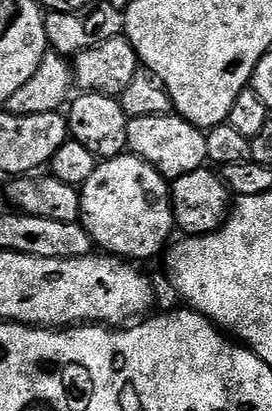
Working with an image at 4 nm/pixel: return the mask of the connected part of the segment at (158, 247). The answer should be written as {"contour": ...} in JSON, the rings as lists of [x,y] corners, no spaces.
{"contour":[[[124,152],[115,158],[102,159],[93,176],[85,180],[85,184],[79,190],[79,199],[81,200],[79,217],[89,232],[92,243],[100,251],[116,258],[139,260],[135,258],[155,258],[159,253],[160,257],[172,241],[171,233],[176,233],[171,203],[171,182],[163,178],[161,172],[157,172],[157,168],[153,168],[136,154]]]}

